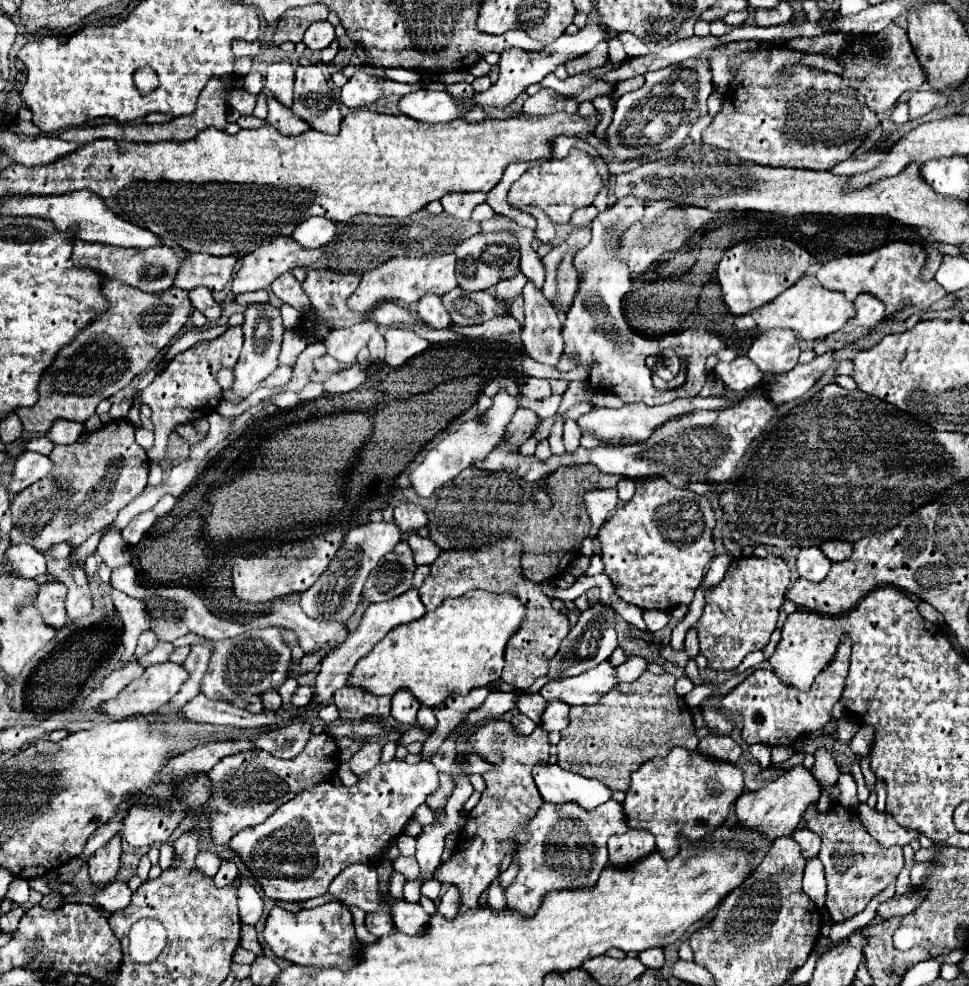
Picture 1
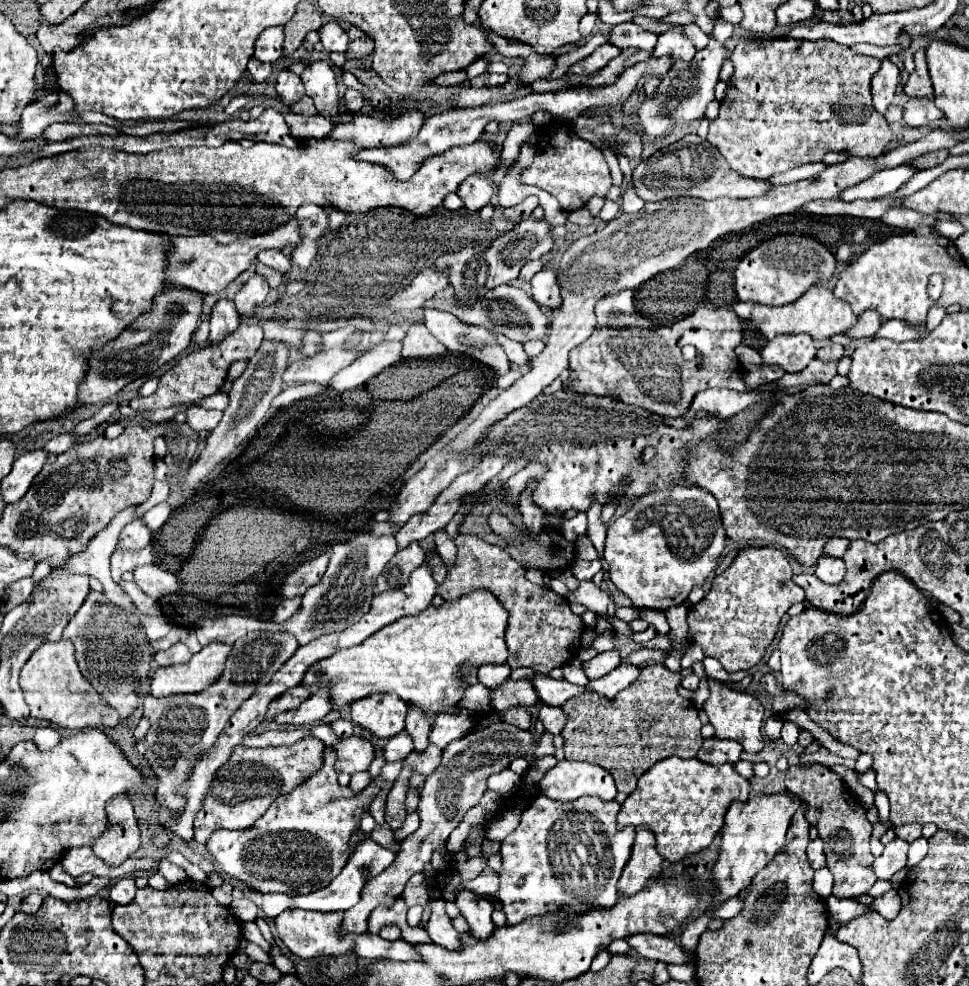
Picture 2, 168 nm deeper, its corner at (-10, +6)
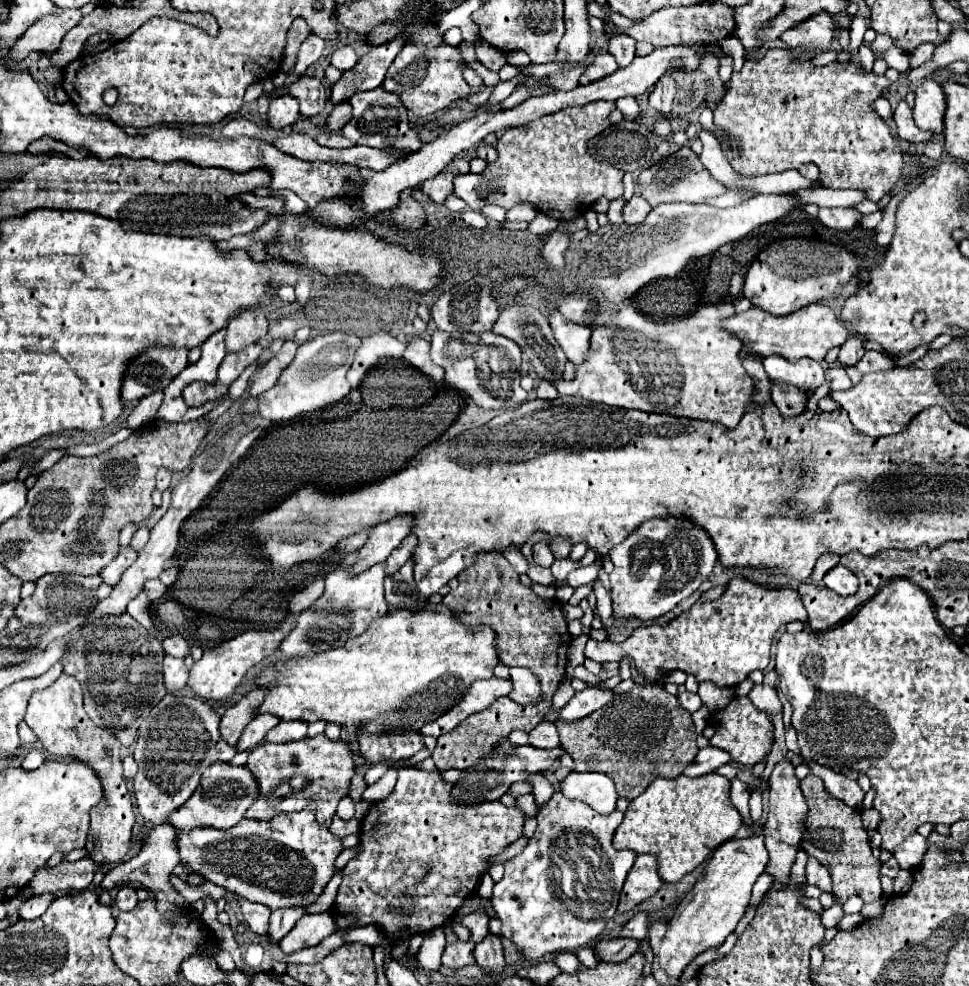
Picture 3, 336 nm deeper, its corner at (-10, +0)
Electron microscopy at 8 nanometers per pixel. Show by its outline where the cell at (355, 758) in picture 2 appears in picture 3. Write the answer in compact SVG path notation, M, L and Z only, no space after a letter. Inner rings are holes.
M324 735L304 737L294 743L264 743L252 749L246 763L260 783L260 799L250 807L246 819L268 819L280 811L300 811L308 803L316 803L316 817L330 827L336 805L350 791L354 777L354 749L348 741L330 741Z

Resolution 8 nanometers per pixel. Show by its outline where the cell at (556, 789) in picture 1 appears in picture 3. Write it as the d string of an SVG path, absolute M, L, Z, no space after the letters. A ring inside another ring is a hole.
M568 773L564 781L560 781L560 789L562 793L568 797L568 799L580 799L584 803L588 803L590 807L594 807L598 813L612 813L616 809L616 789L614 789L614 783L608 775L604 773Z

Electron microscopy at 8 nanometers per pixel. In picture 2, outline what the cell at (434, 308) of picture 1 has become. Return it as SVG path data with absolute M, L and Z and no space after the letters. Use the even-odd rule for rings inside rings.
M424 309L424 325L430 329L430 333L454 355L466 355L472 357L484 365L488 365L492 371L496 371L496 377L502 377L510 371L510 359L504 353L504 349L498 345L496 341L496 333L488 331L484 327L472 327L464 321L460 321L458 317L454 317L452 313L446 311L438 311L438 309Z

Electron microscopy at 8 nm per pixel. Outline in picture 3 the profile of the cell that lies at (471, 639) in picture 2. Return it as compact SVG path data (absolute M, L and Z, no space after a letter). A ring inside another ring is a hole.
M444 603L440 605L426 605L424 609L420 611L408 611L408 609L400 609L388 617L382 617L378 621L372 623L372 627L368 627L368 631L364 631L364 635L360 637L354 637L354 639L348 639L348 643L340 649L332 649L332 651L324 651L324 653L318 653L318 655L312 655L312 657L302 657L302 659L288 659L288 661L278 661L276 665L272 667L266 667L258 677L256 677L256 683L260 687L268 687L270 693L264 697L264 703L260 705L260 713L274 713L278 715L280 719L284 721L290 721L290 719L304 719L308 723L314 723L314 721L328 721L328 723L338 723L338 725L346 725L346 727L352 727L352 729L362 729L362 731L368 731L368 733L376 733L376 731L420 731L422 725L426 723L432 723L434 719L438 719L440 715L444 715L444 711L450 711L456 703L462 701L462 697L468 693L468 687L478 681L478 679L490 679L494 675L494 667L500 663L498 659L498 649L496 649L496 631L484 623L480 625L464 625L458 615L454 615Z

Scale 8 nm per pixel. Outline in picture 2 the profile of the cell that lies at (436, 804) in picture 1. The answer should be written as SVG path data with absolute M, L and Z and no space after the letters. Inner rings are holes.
M492 723L486 725L474 733L464 735L460 741L452 741L444 753L442 753L442 765L426 777L420 803L418 803L418 815L420 815L420 827L416 833L406 837L400 845L400 851L392 865L380 873L380 877L374 877L364 887L362 899L352 909L344 911L344 933L366 933L368 931L368 917L378 905L390 905L394 899L398 899L408 883L408 879L414 873L422 873L424 867L432 861L432 853L442 847L442 843L448 841L450 833L458 827L458 823L464 819L466 811L480 803L486 787L486 781L492 773L508 769L512 757L530 757L534 753L534 745L538 741L538 735L532 731L522 731L518 727L506 725L506 723Z

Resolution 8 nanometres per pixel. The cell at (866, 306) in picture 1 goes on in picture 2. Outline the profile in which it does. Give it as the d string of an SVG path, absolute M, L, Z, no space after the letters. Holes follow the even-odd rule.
M868 309L866 313L860 315L858 323L856 323L852 329L846 331L846 335L848 335L850 339L854 339L854 341L856 341L856 339L866 339L866 337L872 337L872 335L880 329L880 325L882 325L880 315L878 315L876 311L872 311L872 309Z

